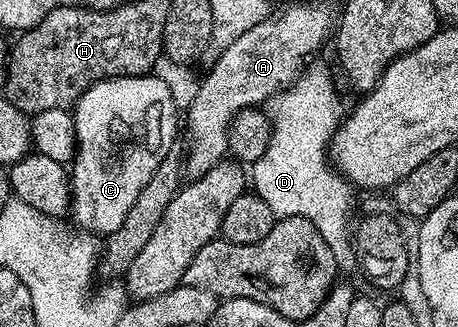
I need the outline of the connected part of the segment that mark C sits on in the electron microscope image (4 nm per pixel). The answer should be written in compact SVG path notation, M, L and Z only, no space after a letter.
M144 75L141 77L110 77L107 81L98 81L97 84L90 85L75 102L73 118L75 121L75 156L69 165L71 183L69 217L70 220L73 219L79 224L76 226L82 232L88 235L106 235L117 231L117 227L121 227L121 223L125 221L125 215L129 215L129 207L133 207L133 203L137 203L137 195L141 195L141 187L145 187L145 183L149 183L153 171L157 171L157 167L161 167L161 159L165 159L165 155L176 148L175 132L178 129L180 132L181 129L181 113L175 108L173 95L169 95L169 87L165 87L165 83L161 83L161 79L157 76Z

